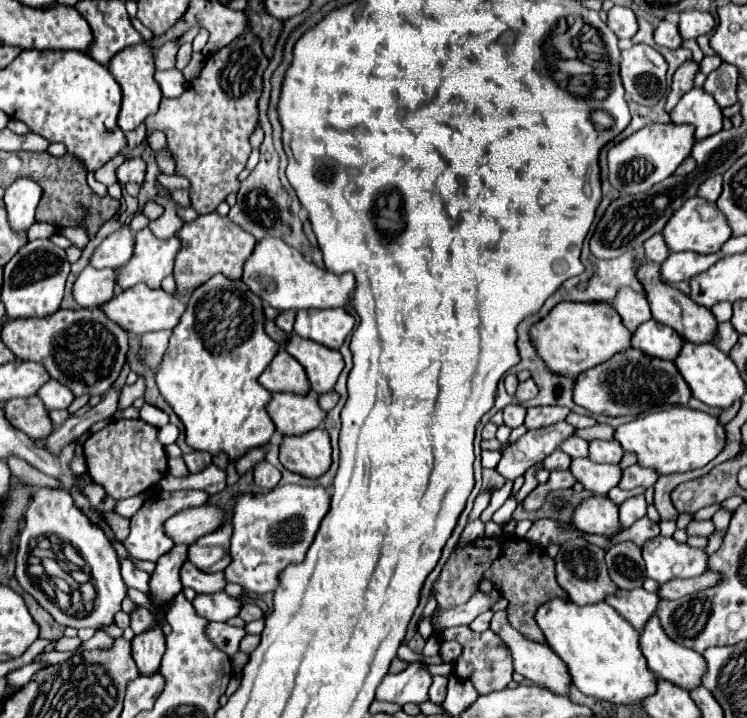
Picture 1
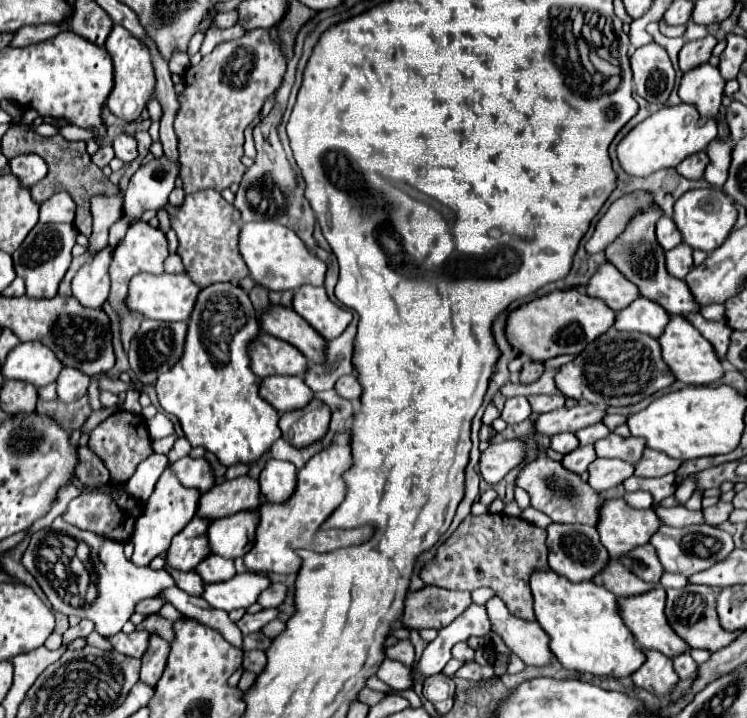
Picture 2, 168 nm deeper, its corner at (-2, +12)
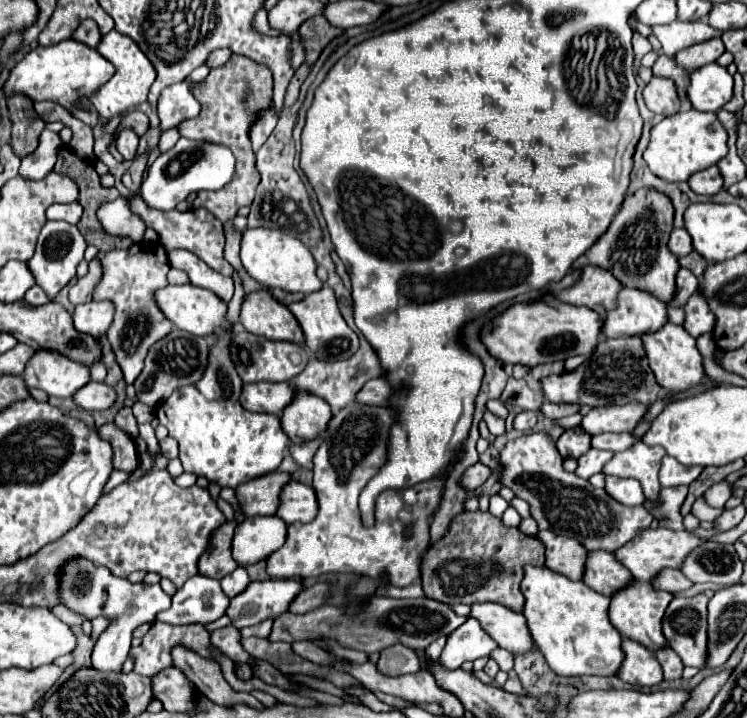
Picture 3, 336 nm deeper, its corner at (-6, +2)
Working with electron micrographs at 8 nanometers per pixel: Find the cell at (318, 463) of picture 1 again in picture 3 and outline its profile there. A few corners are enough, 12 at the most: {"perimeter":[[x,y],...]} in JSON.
{"perimeter":[[296,394],[282,412],[294,444],[318,438],[330,422],[322,398]]}

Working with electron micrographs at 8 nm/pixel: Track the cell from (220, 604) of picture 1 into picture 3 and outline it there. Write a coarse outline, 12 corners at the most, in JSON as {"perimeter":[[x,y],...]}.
{"perimeter":[[292,578],[250,582],[230,598],[236,628],[286,612],[302,584]]}

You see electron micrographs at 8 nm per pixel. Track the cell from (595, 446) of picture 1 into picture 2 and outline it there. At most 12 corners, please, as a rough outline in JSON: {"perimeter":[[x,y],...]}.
{"perimeter":[[612,432],[598,440],[598,458],[620,458],[636,466],[646,440]]}

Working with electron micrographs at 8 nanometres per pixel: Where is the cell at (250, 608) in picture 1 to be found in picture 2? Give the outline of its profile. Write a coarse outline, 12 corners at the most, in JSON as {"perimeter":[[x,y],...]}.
{"perimeter":[[272,584],[260,594],[262,608],[276,608],[286,600],[288,588]]}

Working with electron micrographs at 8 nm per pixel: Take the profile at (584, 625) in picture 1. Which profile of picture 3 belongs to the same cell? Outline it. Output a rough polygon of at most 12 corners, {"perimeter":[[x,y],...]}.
{"perimeter":[[526,566],[530,634],[558,676],[616,676],[610,598]]}

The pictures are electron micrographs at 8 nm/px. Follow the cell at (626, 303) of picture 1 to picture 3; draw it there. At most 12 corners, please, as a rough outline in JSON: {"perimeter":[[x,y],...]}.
{"perimeter":[[586,266],[562,302],[600,316],[618,308],[624,286],[600,266]]}

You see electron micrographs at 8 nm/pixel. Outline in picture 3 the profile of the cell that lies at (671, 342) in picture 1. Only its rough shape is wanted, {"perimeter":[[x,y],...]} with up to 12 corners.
{"perimeter":[[622,288],[604,318],[606,338],[654,334],[668,322],[666,304]]}

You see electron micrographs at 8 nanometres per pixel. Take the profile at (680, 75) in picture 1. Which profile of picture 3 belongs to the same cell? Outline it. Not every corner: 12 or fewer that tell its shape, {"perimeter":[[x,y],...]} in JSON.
{"perimeter":[[720,38],[676,54],[676,64],[694,72],[724,52]]}

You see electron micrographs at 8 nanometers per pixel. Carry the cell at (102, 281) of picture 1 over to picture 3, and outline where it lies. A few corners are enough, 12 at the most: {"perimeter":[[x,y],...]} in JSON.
{"perimeter":[[90,300],[74,310],[74,326],[100,338],[114,316],[110,300]]}

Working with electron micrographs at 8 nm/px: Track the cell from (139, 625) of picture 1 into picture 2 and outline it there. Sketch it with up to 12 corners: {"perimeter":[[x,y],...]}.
{"perimeter":[[150,614],[136,628],[144,628],[174,642],[174,624],[160,614]]}

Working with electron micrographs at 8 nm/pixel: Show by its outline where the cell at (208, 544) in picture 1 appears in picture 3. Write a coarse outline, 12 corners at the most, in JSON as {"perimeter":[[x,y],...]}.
{"perimeter":[[276,516],[236,526],[232,556],[240,566],[266,560],[286,538]]}

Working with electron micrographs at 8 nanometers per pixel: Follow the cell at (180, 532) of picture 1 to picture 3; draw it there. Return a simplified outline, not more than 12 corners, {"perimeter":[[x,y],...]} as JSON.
{"perimeter":[[270,472],[236,488],[242,514],[272,516],[290,480]]}

